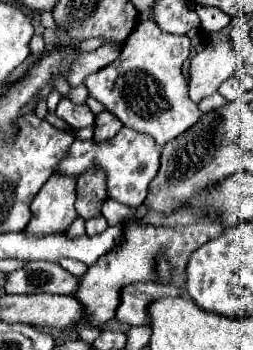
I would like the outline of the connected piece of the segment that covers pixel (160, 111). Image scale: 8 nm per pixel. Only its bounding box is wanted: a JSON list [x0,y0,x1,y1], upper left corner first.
[84,20,202,146]

